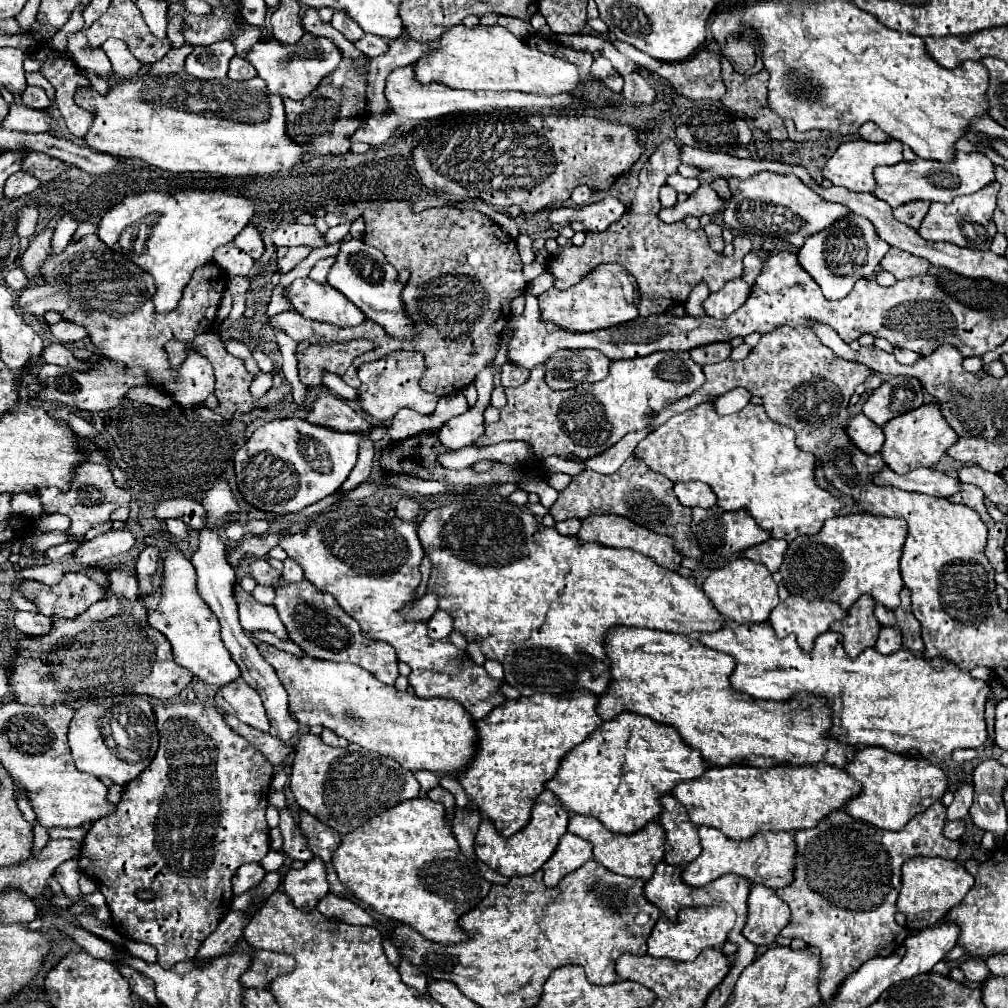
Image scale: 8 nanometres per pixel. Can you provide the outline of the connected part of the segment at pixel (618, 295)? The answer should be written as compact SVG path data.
M603 263L569 289L549 289L539 295L539 309L545 321L551 321L565 331L595 331L633 321L639 315L640 294L632 275L626 271L613 273L613 265Z

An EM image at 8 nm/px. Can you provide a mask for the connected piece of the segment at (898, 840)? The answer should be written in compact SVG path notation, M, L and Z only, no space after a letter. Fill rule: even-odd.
M939 799L923 813L915 815L903 829L899 831L885 831L877 829L871 823L853 819L845 811L833 811L827 815L827 819L821 819L817 827L795 831L797 841L797 863L793 869L793 881L787 887L775 889L775 895L783 899L791 907L791 921L781 931L787 939L801 939L811 947L819 949L821 957L821 979L819 979L819 993L825 1001L833 997L839 983L855 971L861 963L865 963L871 957L887 957L893 951L897 951L903 941L907 939L907 927L901 927L895 923L895 901L901 887L901 865L917 855L925 857L945 857L945 859L957 859L959 851L965 847L963 841L951 841L945 839L943 827L947 823L945 805Z

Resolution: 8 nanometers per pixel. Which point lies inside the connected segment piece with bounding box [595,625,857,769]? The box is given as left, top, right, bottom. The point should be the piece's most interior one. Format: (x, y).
(672, 678)

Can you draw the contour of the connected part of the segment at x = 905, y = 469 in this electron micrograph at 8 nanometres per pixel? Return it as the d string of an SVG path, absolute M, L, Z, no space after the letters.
M923 403L919 409L913 409L905 415L899 415L897 419L891 419L883 427L885 433L885 443L881 449L883 461L887 463L889 469L895 473L909 473L917 467L933 467L945 451L957 443L957 433L949 427L945 417L941 415L941 407L937 403Z

